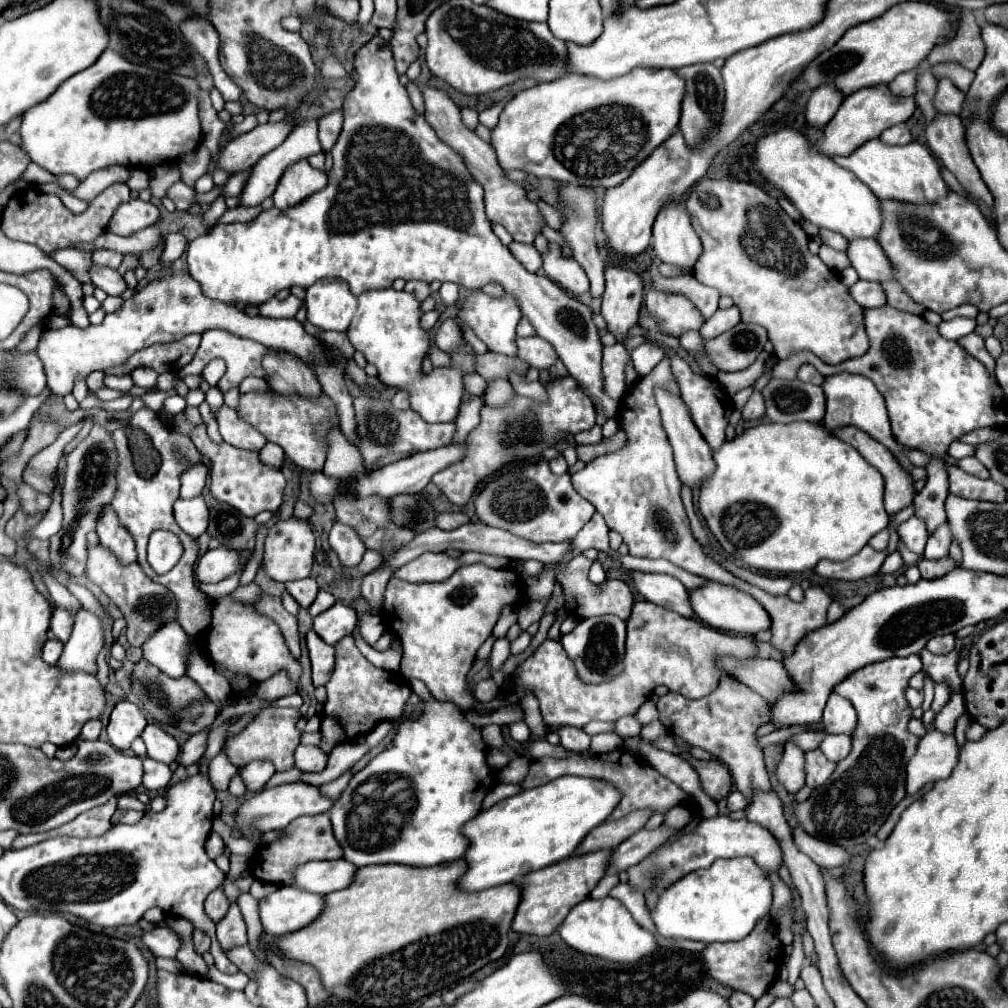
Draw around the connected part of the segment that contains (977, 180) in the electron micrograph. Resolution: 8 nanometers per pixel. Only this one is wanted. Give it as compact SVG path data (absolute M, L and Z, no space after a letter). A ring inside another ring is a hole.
M938 115L928 127L926 127L926 139L928 139L928 147L930 151L936 155L936 159L950 171L954 173L954 177L958 179L958 183L964 187L964 191L982 201L988 209L990 209L990 217L992 217L992 223L994 223L994 195L990 193L990 189L986 187L986 183L982 181L980 173L978 173L978 167L974 165L970 153L968 153L968 147L966 147L966 135L964 135L964 127L962 127L962 119L958 119L956 115Z

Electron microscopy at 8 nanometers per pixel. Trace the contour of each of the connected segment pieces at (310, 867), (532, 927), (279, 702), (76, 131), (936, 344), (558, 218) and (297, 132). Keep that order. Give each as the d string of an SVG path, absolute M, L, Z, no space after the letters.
M346 859L310 861L298 867L294 885L312 893L328 895L348 887L350 881L354 881L354 871L358 871L358 867L352 867L352 863L346 863Z
M610 849L594 851L586 855L572 855L560 863L552 863L544 869L528 873L520 879L522 885L522 903L516 911L512 929L518 933L532 935L550 935L566 919L570 909L590 897L592 889L606 875L606 859L610 859Z
M298 693L294 695L286 695L286 697L280 697L276 701L272 701L272 707L300 707L302 705L302 697Z
M106 49L98 61L66 79L54 95L46 101L38 103L38 107L30 107L22 119L22 149L30 155L34 163L42 169L62 175L70 173L78 181L86 179L92 171L124 165L124 167L152 167L156 163L178 161L186 151L194 151L200 143L200 119L198 119L198 81L190 77L182 77L176 73L156 71L144 65L134 65L118 51Z
M882 305L878 309L864 309L864 325L870 341L866 355L848 359L838 365L828 365L810 351L796 351L790 357L778 361L774 377L796 379L796 373L804 363L814 365L824 377L844 371L868 377L886 399L894 437L908 447L934 455L934 459L926 465L928 481L924 489L914 497L916 517L924 519L928 531L932 533L938 525L946 523L946 449L964 433L980 427L1002 425L1002 413L998 421L998 397L994 397L994 387L986 367L974 359L960 343L940 337L936 327L926 323L922 317L898 311L890 305Z
M543 200L537 201L537 205L544 215L547 224L554 230L558 231L564 224L564 218L559 214L559 212L552 206L545 203Z
M306 119L306 121L302 121L302 123L286 137L286 141L284 141L280 147L276 147L276 149L270 151L268 155L264 155L264 157L252 167L252 177L248 179L248 183L246 183L246 187L244 187L244 193L240 195L242 205L244 205L244 207L260 205L266 197L270 197L270 195L274 193L280 177L284 175L284 171L286 171L292 163L296 163L296 161L300 161L300 159L308 159L310 155L316 155L316 153L320 153L320 151L322 151L322 147L320 147L320 141L318 141L318 119Z

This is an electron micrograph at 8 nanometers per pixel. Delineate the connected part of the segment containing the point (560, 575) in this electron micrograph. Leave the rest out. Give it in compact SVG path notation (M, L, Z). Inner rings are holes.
M576 555L572 561L568 561L562 569L556 571L556 581L562 585L564 591L564 601L568 611L572 611L570 615L576 615L578 619L586 619L592 615L618 615L620 619L628 619L630 617L630 609L634 605L634 595L627 583L618 579L606 579L600 585L594 585L588 579L588 569L590 569L592 561L586 559L584 555Z

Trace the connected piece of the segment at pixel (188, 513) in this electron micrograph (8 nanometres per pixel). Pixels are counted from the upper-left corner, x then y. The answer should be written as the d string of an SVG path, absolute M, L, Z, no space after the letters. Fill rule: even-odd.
M202 497L194 499L178 499L174 503L174 517L176 523L184 533L198 539L208 529L208 507Z

